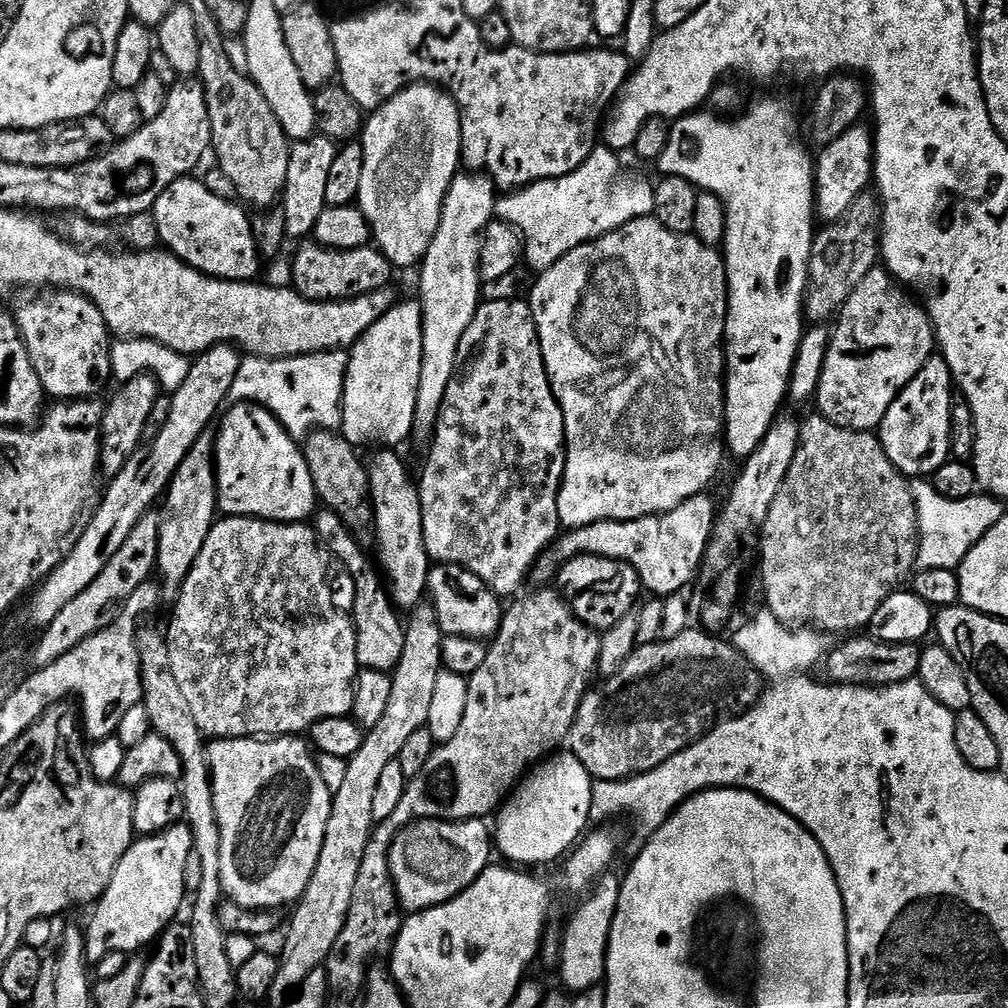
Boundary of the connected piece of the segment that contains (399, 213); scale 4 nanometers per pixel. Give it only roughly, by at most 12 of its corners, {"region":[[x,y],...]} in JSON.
{"region":[[409,84],[364,121],[358,206],[423,261],[462,168],[455,96]]}

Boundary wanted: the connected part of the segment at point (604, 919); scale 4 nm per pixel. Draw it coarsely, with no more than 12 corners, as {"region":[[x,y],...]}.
{"region":[[621,877],[583,897],[560,942],[569,993],[605,979]]}

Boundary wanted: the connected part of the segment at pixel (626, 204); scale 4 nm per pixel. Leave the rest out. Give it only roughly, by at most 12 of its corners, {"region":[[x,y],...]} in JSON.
{"region":[[597,146],[497,199],[536,270],[652,215],[653,185]]}

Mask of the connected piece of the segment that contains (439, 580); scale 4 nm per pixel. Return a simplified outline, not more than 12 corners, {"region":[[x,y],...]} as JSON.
{"region":[[457,564],[429,571],[427,595],[445,636],[487,641],[501,597]]}

